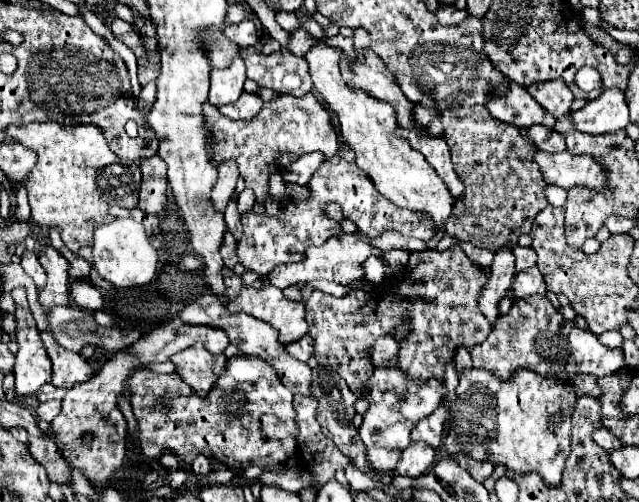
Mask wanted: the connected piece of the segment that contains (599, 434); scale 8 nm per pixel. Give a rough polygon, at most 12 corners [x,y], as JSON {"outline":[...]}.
{"outline":[[598,427],[592,437],[602,449],[622,445],[608,429]]}

